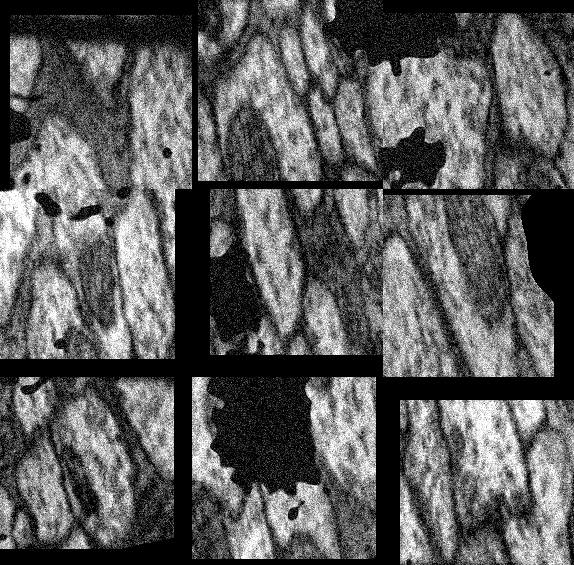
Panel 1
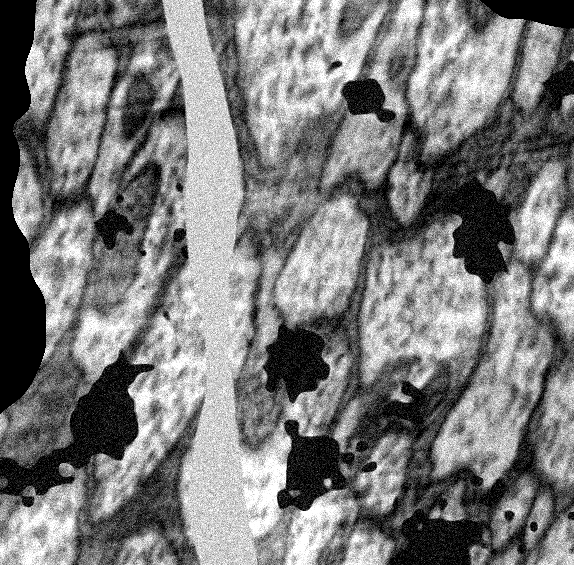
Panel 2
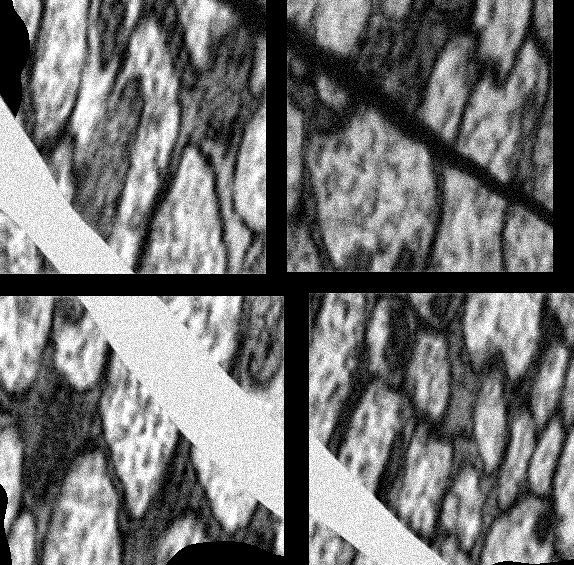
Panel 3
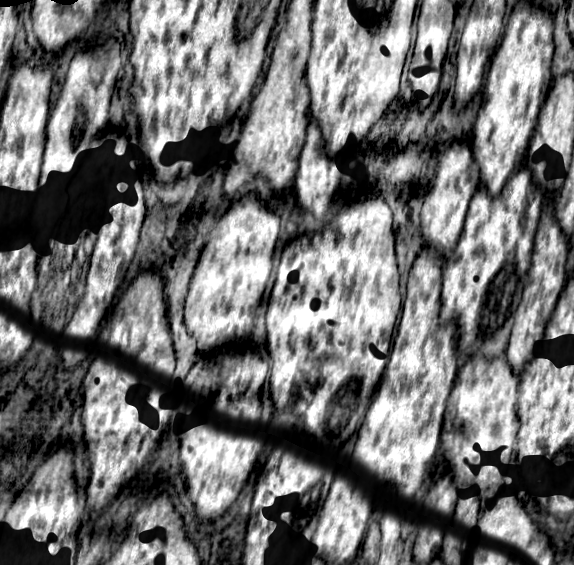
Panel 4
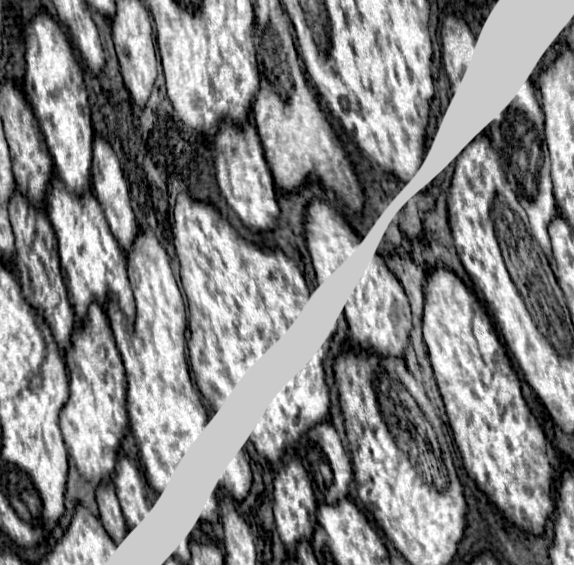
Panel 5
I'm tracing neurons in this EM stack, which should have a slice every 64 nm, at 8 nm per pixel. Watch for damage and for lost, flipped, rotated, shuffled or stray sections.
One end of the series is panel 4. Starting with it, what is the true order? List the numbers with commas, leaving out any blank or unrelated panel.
4, 2, 3, 1, 5

